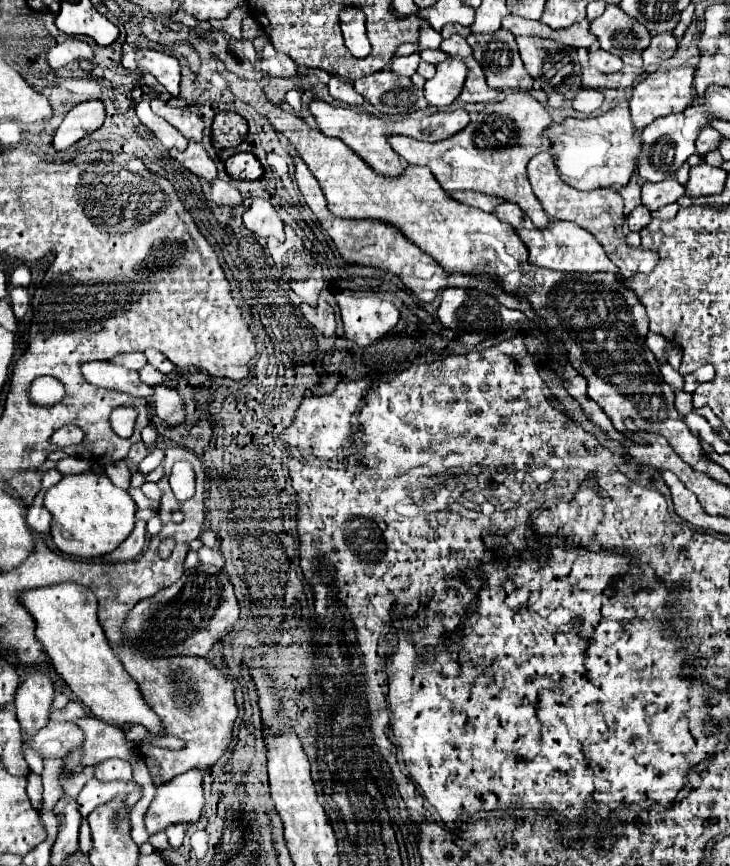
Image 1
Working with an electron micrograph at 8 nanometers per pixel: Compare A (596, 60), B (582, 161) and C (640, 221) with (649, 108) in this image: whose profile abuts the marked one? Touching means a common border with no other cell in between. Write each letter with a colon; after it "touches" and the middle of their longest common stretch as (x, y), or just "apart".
A: apart
B: touches (631, 118)
C: apart

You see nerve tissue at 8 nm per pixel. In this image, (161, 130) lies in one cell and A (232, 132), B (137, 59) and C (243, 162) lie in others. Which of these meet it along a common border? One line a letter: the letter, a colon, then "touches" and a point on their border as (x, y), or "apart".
A: apart
B: apart
C: apart

